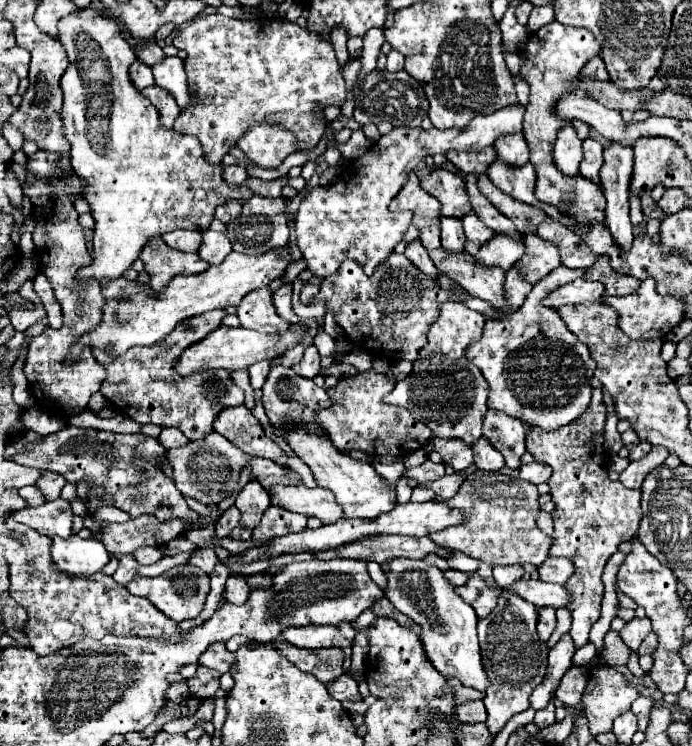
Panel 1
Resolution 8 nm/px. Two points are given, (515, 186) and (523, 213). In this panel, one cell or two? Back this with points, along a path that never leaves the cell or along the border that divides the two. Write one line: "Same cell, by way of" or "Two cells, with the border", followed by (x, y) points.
Two cells, with the border (486, 173), (488, 178), (504, 194), (544, 210), (549, 219)

